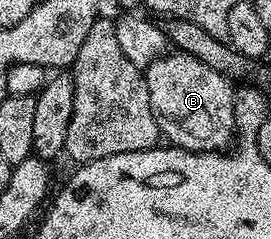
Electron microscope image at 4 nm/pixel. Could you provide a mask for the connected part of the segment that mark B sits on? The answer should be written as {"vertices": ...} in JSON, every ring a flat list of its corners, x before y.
{"vertices":[[170,51,165,57,157,57,145,69,144,76,148,87,148,99,157,114,159,134,165,140,167,137,170,140,167,142,171,146,187,149,193,153,217,153,225,150,235,140,236,122,233,119,233,101,236,89,233,84,229,85,231,82,225,74,218,73,212,67,208,67,207,63,202,63,200,59,188,53]]}

